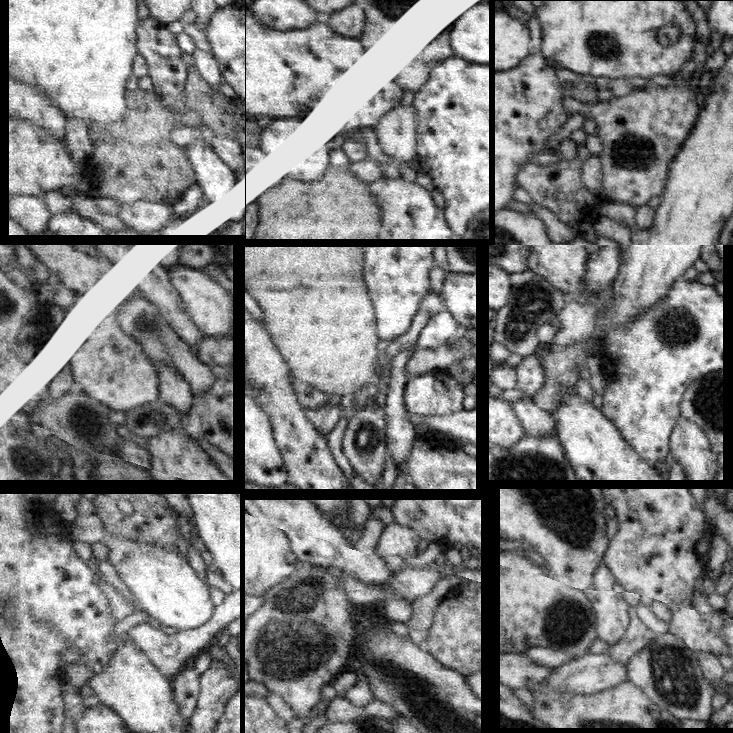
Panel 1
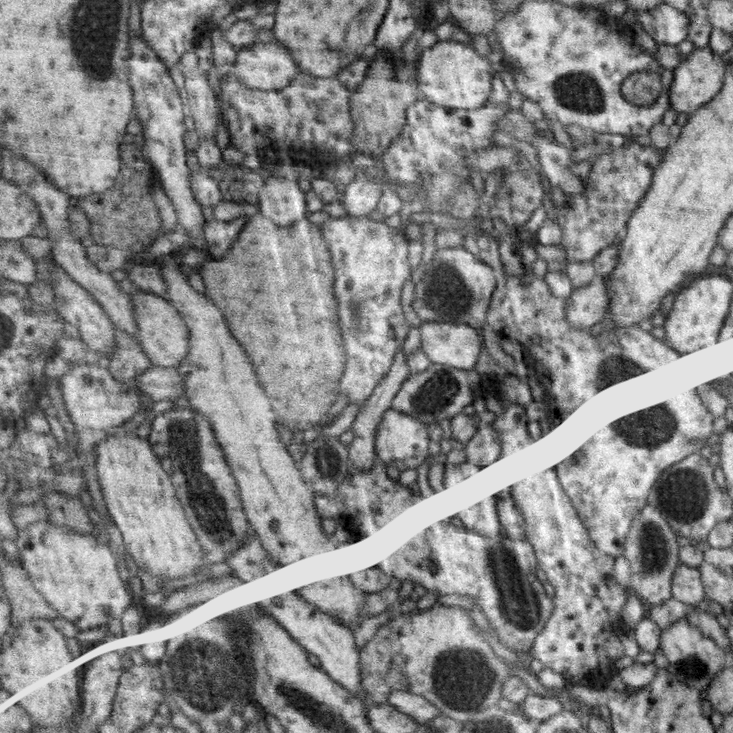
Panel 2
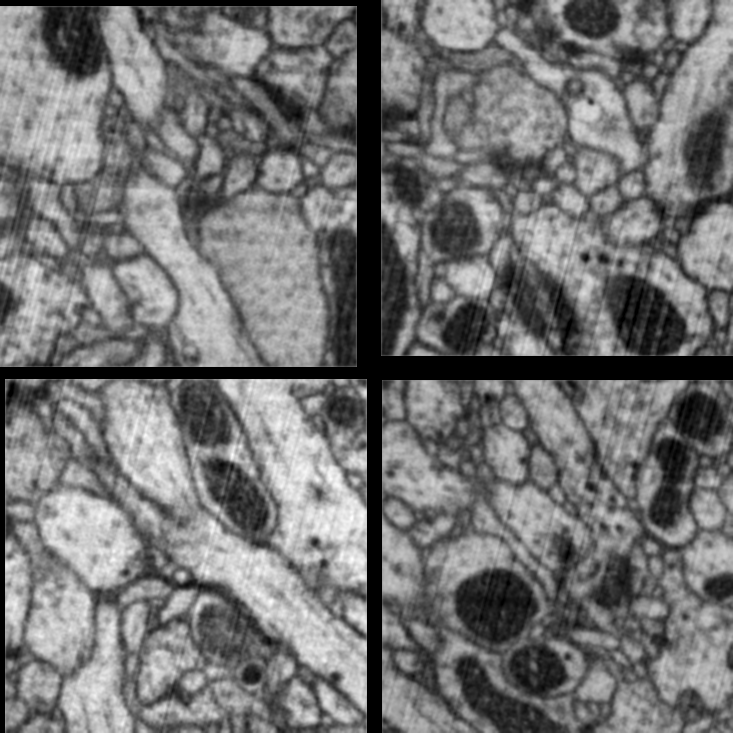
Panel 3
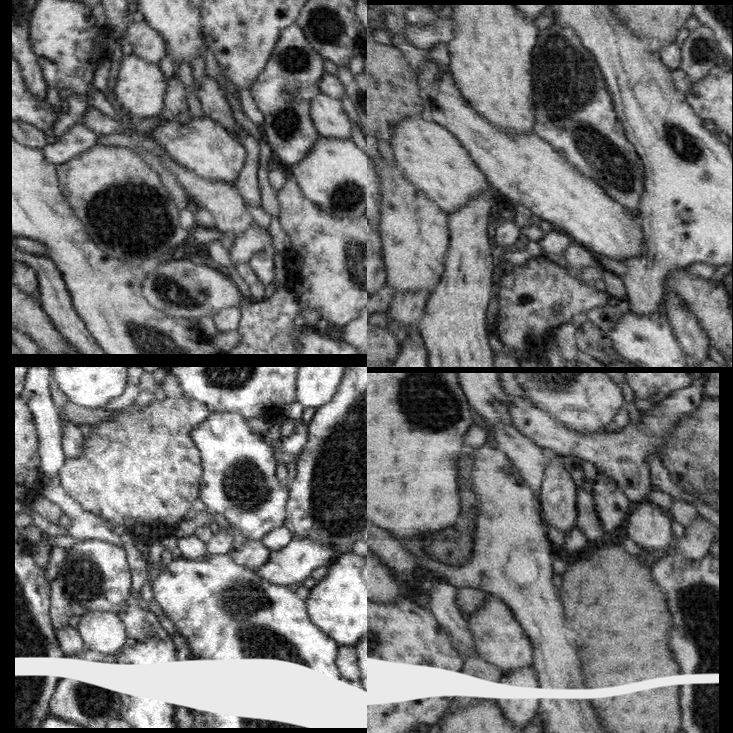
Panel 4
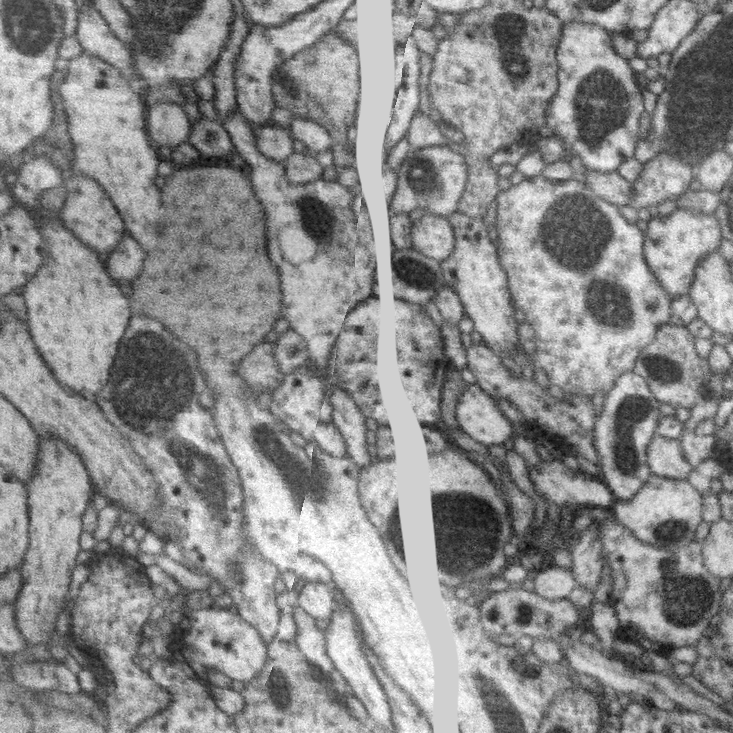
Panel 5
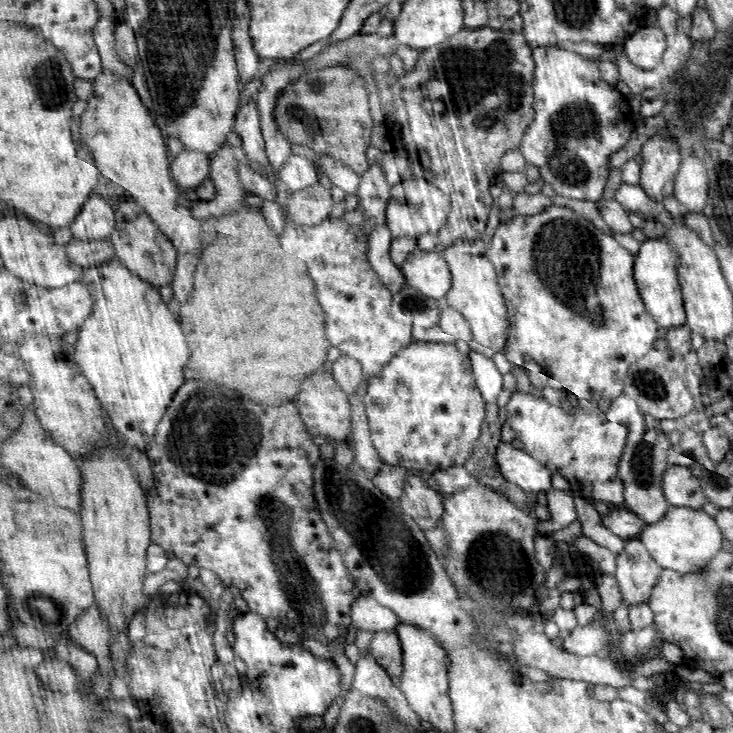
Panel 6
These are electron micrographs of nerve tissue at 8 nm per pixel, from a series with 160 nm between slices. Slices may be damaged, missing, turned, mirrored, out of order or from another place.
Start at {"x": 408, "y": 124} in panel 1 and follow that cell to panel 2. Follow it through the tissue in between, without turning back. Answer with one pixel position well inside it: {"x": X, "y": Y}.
{"x": 363, "y": 195}

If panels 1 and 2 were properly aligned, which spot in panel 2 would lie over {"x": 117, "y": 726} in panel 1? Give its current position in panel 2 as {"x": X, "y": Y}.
{"x": 21, "y": 731}

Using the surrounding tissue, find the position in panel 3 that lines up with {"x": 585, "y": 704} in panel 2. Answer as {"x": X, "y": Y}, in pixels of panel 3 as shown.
{"x": 617, "y": 636}

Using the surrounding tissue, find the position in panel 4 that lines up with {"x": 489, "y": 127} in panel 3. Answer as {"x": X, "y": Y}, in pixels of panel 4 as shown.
{"x": 124, "y": 483}

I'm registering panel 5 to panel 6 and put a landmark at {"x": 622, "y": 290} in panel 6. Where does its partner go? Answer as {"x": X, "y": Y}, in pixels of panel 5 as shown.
{"x": 624, "y": 268}

